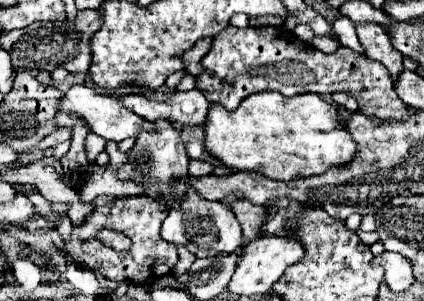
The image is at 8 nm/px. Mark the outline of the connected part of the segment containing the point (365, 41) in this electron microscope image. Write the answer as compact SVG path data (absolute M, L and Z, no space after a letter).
M356 24L356 32L366 50L366 56L384 64L392 80L396 80L404 72L404 66L402 66L404 56L392 46L386 30L378 24Z

